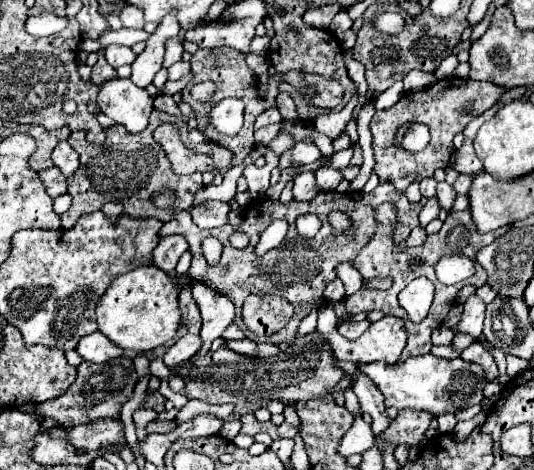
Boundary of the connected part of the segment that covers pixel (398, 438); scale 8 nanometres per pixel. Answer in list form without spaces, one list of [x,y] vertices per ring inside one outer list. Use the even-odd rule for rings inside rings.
[[[405,408],[397,414],[397,418],[391,422],[389,432],[385,434],[385,440],[395,442],[395,444],[411,444],[411,446],[419,446],[425,430],[429,428],[433,420],[431,412],[423,412],[423,410],[411,410]]]

